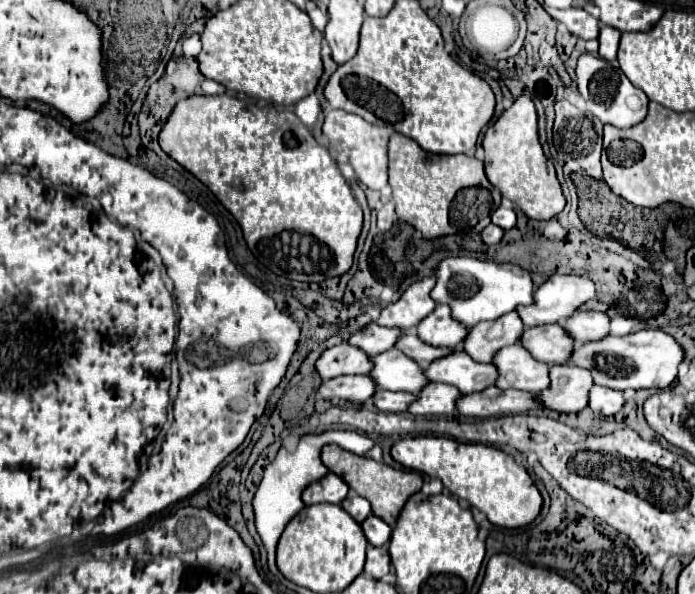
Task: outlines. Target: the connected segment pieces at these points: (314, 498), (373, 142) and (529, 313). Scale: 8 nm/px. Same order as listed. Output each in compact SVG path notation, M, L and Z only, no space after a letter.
M328 473L326 477L310 483L306 491L302 493L304 505L316 505L316 503L342 503L348 495L348 485L334 473Z
M332 109L326 113L326 121L322 125L322 133L330 141L330 149L336 151L338 163L348 163L356 177L368 187L368 189L382 189L388 185L388 139L394 133L392 125L388 123L368 123L362 117L346 111Z
M554 273L544 285L534 293L536 303L530 307L518 307L526 327L546 325L546 323L566 323L574 311L596 297L596 287L588 277L580 275L560 275Z

